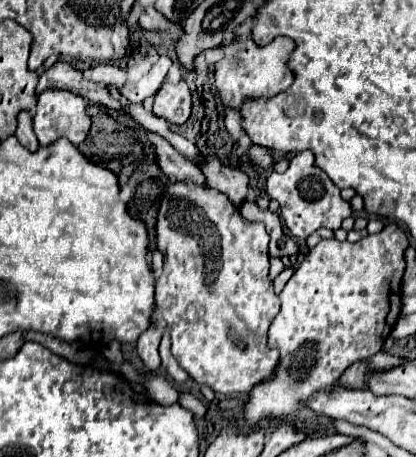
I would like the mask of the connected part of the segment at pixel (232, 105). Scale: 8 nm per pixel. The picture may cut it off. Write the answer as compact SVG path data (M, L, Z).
M247 37L239 51L239 41L231 39L223 43L225 59L215 63L213 75L215 75L215 87L219 93L219 99L225 109L239 111L245 99L259 99L259 97L275 97L279 91L285 91L293 85L293 71L289 69L289 57L295 49L295 41L287 37L275 37L271 43L259 47L251 37Z

